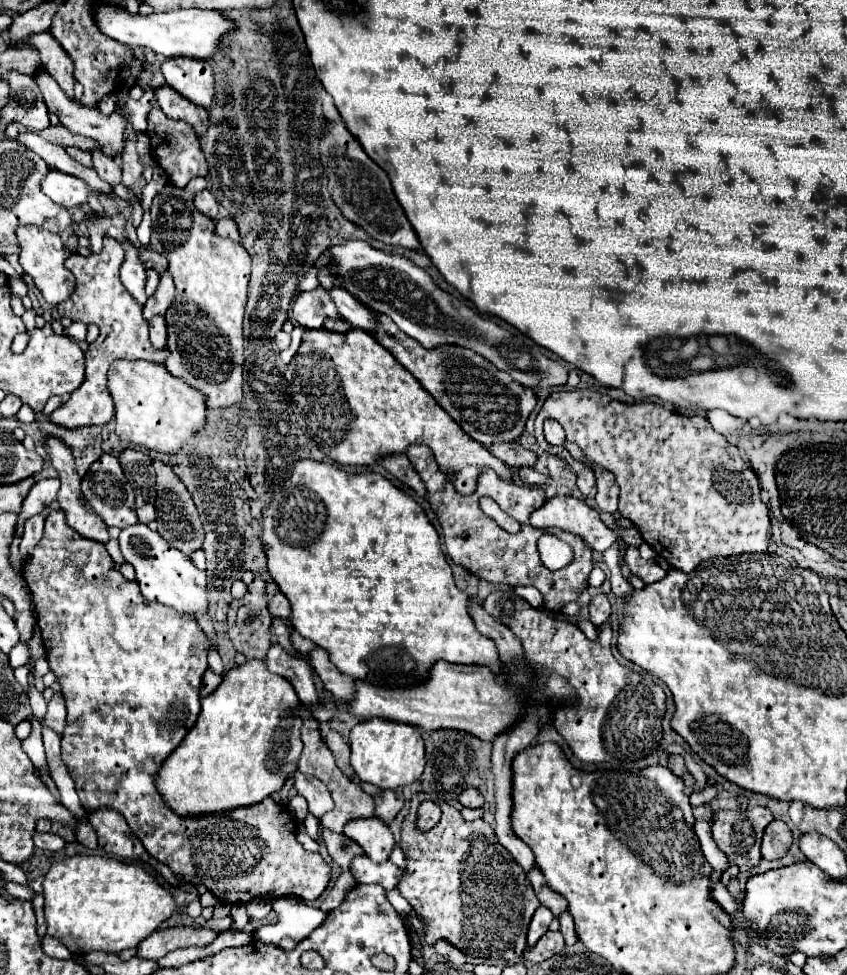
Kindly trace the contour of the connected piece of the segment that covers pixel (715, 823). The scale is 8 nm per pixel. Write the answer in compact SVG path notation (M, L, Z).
M750 808L750 810L716 810L712 814L712 838L718 848L726 854L728 866L738 866L740 872L748 872L760 862L760 842L764 828L772 822L768 808Z

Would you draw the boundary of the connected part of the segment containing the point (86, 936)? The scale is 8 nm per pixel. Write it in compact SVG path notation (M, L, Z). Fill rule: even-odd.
M72 856L56 862L44 878L44 900L48 936L58 938L72 954L88 954L94 950L116 954L126 948L136 948L164 920L168 920L176 908L172 894L164 890L142 866L104 856Z

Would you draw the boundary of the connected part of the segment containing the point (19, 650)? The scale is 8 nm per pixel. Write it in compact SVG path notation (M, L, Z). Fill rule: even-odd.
M18 642L18 644L12 648L12 652L8 654L8 660L10 660L10 666L12 666L12 668L22 666L22 664L26 662L26 658L28 658L28 648L26 648L22 642Z

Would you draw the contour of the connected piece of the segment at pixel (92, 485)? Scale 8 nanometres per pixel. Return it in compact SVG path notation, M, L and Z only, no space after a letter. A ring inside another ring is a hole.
M104 454L100 458L102 460L96 460L82 480L82 494L86 502L96 510L96 514L106 522L106 526L126 528L130 524L136 524L138 518L136 518L136 506L134 506L134 488L126 480L118 464L118 458L110 454Z

